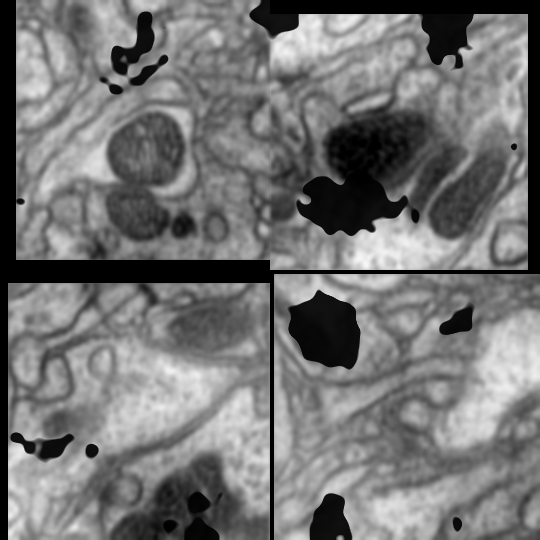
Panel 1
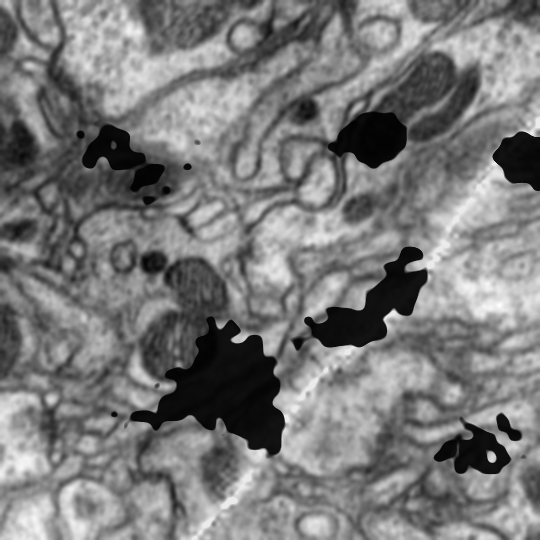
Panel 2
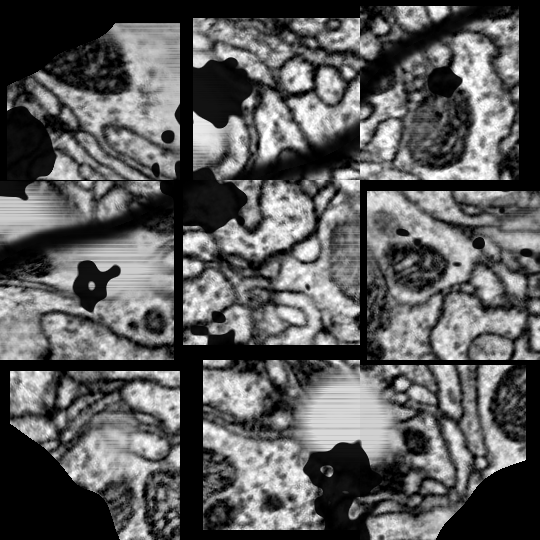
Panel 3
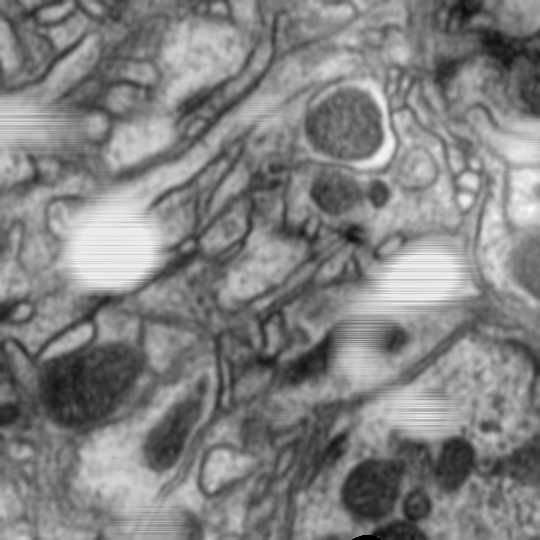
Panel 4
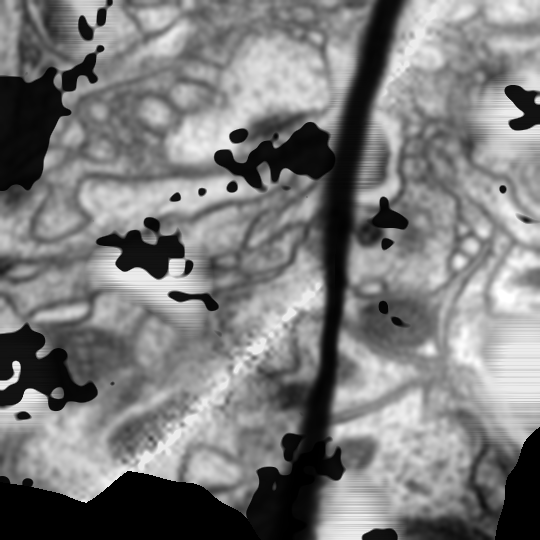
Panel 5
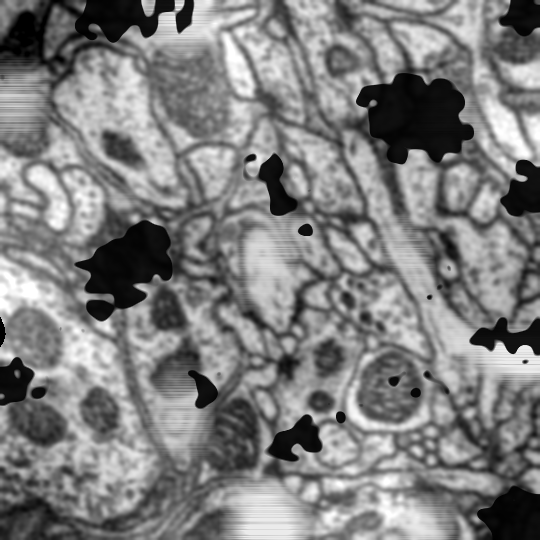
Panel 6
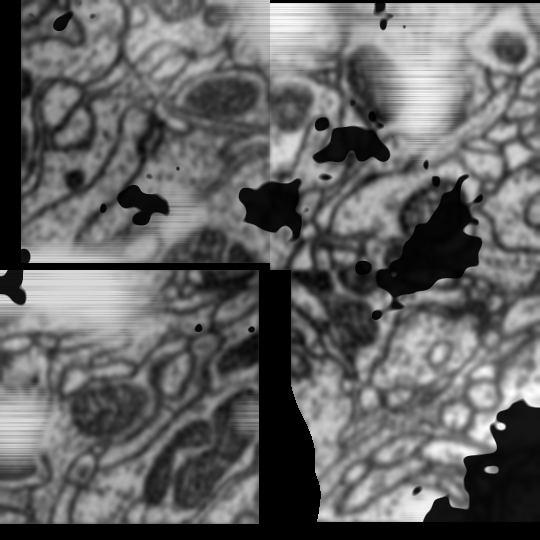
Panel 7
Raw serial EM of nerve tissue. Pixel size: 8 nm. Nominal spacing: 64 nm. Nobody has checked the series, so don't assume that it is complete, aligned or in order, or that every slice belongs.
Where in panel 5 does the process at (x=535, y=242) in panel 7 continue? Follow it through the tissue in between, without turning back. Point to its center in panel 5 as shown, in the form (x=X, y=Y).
(x=490, y=191)

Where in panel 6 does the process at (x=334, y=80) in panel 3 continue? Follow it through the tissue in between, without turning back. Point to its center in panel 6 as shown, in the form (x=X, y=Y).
(x=460, y=180)

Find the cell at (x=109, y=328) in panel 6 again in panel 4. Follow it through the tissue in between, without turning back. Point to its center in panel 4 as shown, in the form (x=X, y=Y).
(x=341, y=424)

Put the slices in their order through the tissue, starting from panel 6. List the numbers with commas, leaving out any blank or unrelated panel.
6, 4, 5, 1, 2, 7, 3

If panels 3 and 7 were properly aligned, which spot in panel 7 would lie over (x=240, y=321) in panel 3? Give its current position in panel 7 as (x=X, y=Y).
(x=137, y=113)

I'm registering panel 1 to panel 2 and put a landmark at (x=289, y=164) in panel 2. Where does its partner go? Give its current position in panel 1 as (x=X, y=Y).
(x=59, y=372)

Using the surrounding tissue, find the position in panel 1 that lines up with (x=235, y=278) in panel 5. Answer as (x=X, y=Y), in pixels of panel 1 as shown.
(x=510, y=30)

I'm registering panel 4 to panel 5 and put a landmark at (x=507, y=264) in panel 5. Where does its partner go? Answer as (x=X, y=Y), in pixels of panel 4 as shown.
(x=510, y=187)

